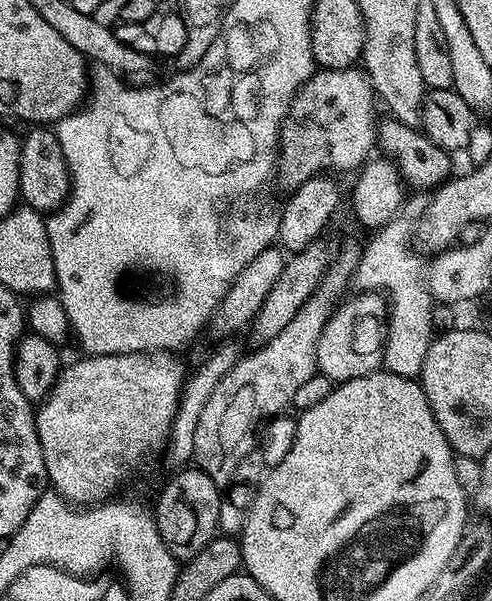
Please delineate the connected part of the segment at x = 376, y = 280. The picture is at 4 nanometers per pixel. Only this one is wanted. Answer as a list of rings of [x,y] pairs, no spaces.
[[[400,213],[388,221],[384,227],[374,232],[368,247],[362,248],[359,256],[359,268],[355,270],[353,283],[360,292],[378,291],[385,293],[389,300],[389,318],[387,321],[387,348],[383,350],[383,361],[386,370],[395,375],[415,377],[423,370],[425,353],[429,353],[429,345],[433,338],[431,331],[431,307],[433,300],[425,282],[425,263],[420,252],[413,246],[413,219],[406,213]]]

